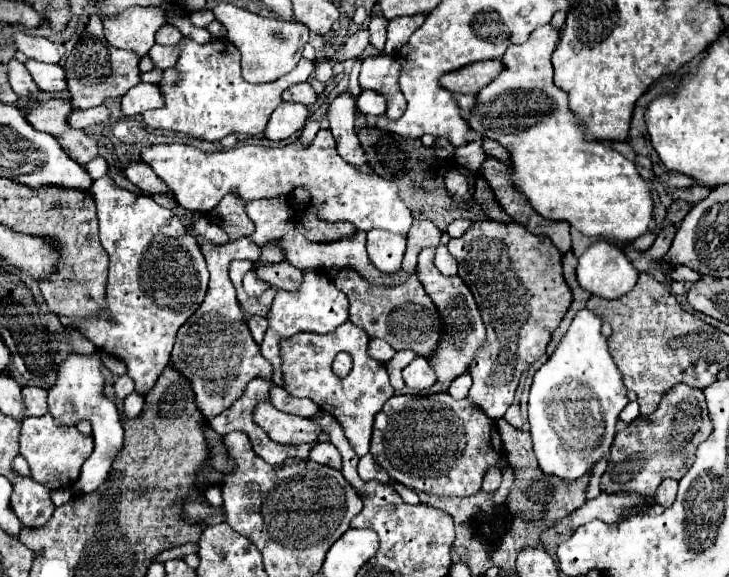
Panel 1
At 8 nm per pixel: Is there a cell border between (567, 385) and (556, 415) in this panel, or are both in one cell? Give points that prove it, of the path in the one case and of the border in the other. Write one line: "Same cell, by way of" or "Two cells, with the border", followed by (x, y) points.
Same cell, by way of (557, 401)

